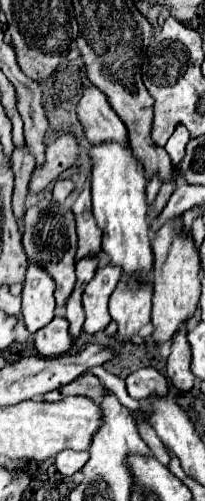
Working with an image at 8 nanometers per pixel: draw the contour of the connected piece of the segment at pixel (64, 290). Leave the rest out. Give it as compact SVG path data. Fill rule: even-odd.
M51 187L43 189L27 207L27 213L23 217L25 231L23 231L23 247L29 257L29 261L41 263L51 277L57 283L55 289L55 301L57 307L65 307L65 299L73 293L73 287L77 283L75 275L75 251L77 251L77 235L75 235L75 219L69 207L57 205L51 201Z

